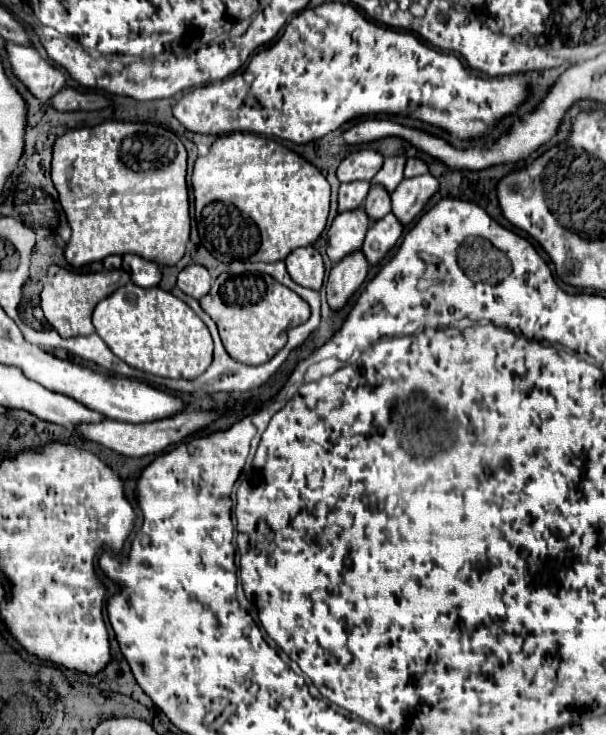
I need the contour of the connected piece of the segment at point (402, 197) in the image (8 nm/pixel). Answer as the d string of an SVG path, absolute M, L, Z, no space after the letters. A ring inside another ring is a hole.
M431 174L417 176L415 180L403 180L391 194L391 212L403 226L407 226L425 210L427 202L437 190L439 182Z

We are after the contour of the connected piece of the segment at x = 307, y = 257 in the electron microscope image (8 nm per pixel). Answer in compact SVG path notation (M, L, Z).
M313 246L297 248L295 252L291 252L291 256L287 256L285 264L287 264L289 276L297 284L301 284L305 288L311 288L311 290L319 290L321 288L325 270L323 270L321 254Z

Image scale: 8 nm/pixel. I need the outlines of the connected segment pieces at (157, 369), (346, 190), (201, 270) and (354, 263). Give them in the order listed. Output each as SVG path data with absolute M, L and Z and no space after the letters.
M133 282L117 288L113 294L103 298L95 312L93 312L93 326L97 334L103 338L103 342L111 348L115 356L119 356L129 366L149 372L153 376L163 378L199 378L213 358L213 340L209 334L209 328L203 324L203 320L179 298L175 298L171 292L165 292L161 288L141 288Z
M355 182L355 184L341 184L339 188L339 212L351 212L365 204L365 198L369 194L367 182Z
M189 264L179 272L177 286L191 298L203 298L211 288L211 274L205 266Z
M363 252L347 256L343 264L335 264L327 280L327 304L331 310L341 310L349 298L361 288L367 278L367 260Z

